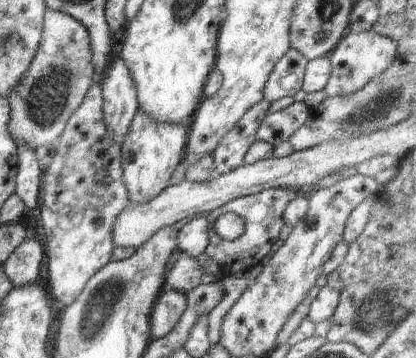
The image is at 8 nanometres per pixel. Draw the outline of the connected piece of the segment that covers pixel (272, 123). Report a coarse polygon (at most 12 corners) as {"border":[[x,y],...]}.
{"border":[[294,102],[269,113],[257,140],[277,146],[304,125],[311,108]]}

